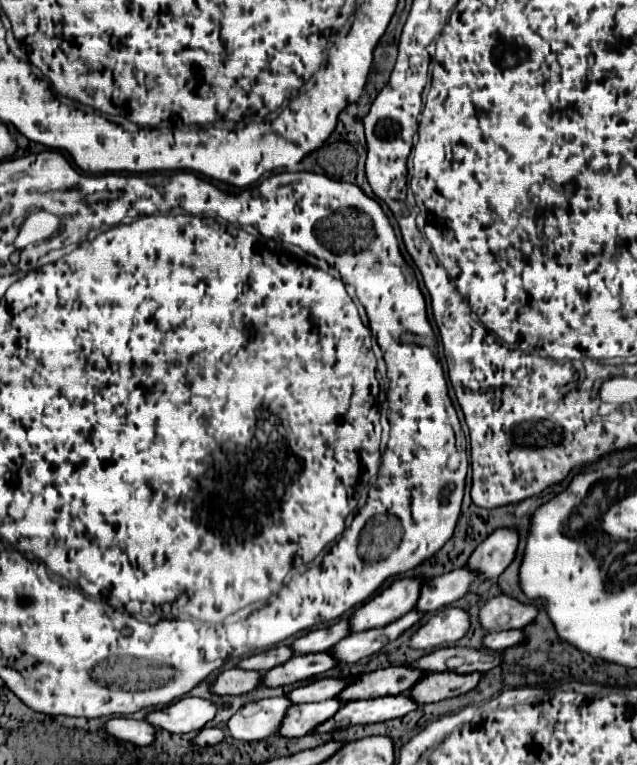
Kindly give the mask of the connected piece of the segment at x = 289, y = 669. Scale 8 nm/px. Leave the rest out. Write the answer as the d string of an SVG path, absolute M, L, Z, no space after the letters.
M310 653L310 655L296 655L292 661L286 661L284 665L276 669L268 669L264 673L264 687L282 687L292 685L296 681L310 679L314 675L320 675L328 669L332 669L336 661L330 653Z

